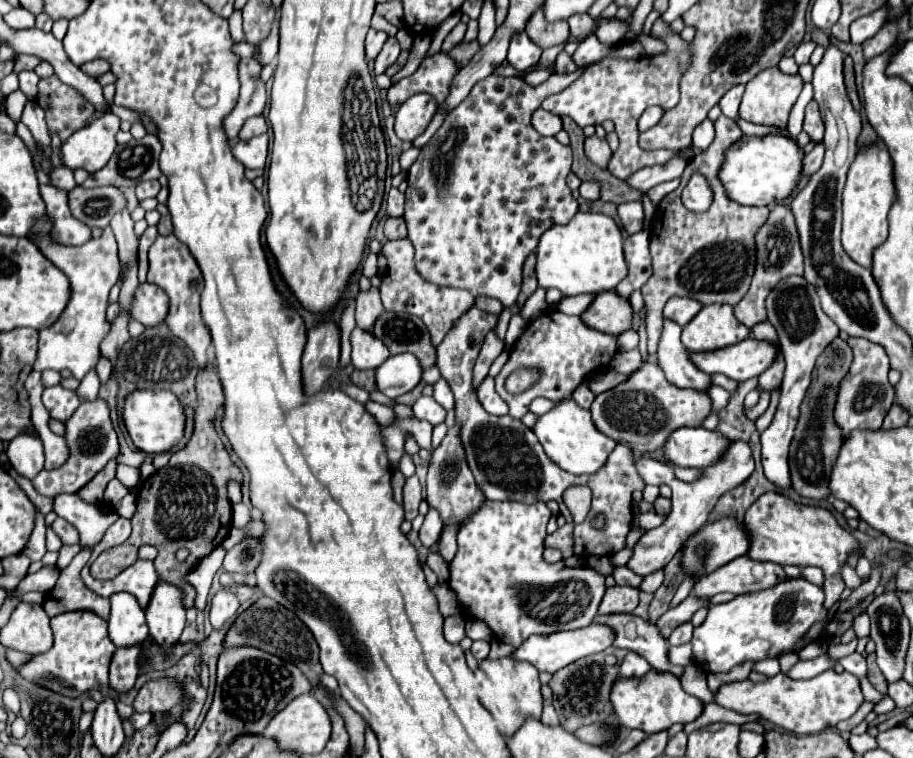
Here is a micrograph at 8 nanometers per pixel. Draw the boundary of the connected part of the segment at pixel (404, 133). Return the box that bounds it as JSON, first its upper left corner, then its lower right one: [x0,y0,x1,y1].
[395,93,437,143]

